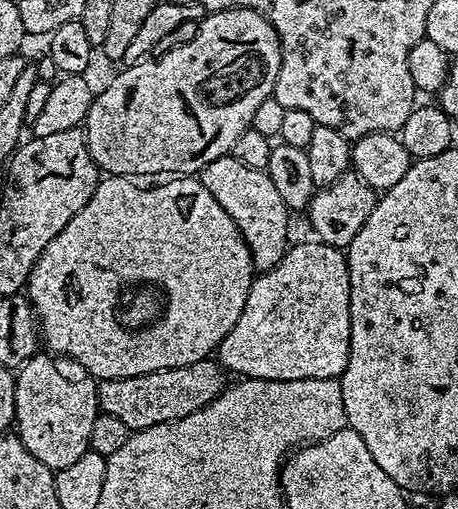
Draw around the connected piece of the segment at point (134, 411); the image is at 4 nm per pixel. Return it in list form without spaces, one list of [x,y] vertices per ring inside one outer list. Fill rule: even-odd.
[[[209,357],[194,365],[155,371],[138,377],[102,379],[98,383],[100,410],[110,417],[118,417],[118,421],[125,423],[132,432],[150,429],[154,425],[190,417],[190,413],[214,401],[214,397],[218,397],[226,386],[224,378],[224,368],[215,358]]]

